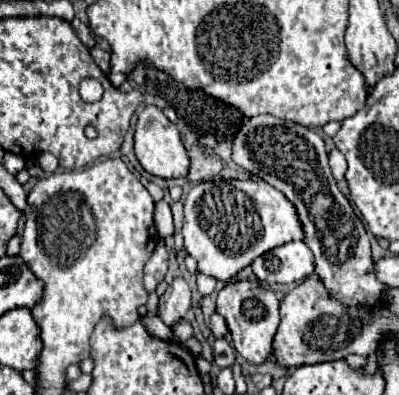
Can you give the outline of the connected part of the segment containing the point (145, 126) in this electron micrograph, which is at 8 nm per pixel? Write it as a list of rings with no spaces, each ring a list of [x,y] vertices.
[[[146,106],[138,114],[138,124],[136,124],[136,134],[134,134],[134,150],[136,150],[136,158],[142,164],[142,168],[152,176],[166,178],[166,180],[188,176],[190,160],[188,160],[188,154],[180,140],[178,128],[156,106]]]

